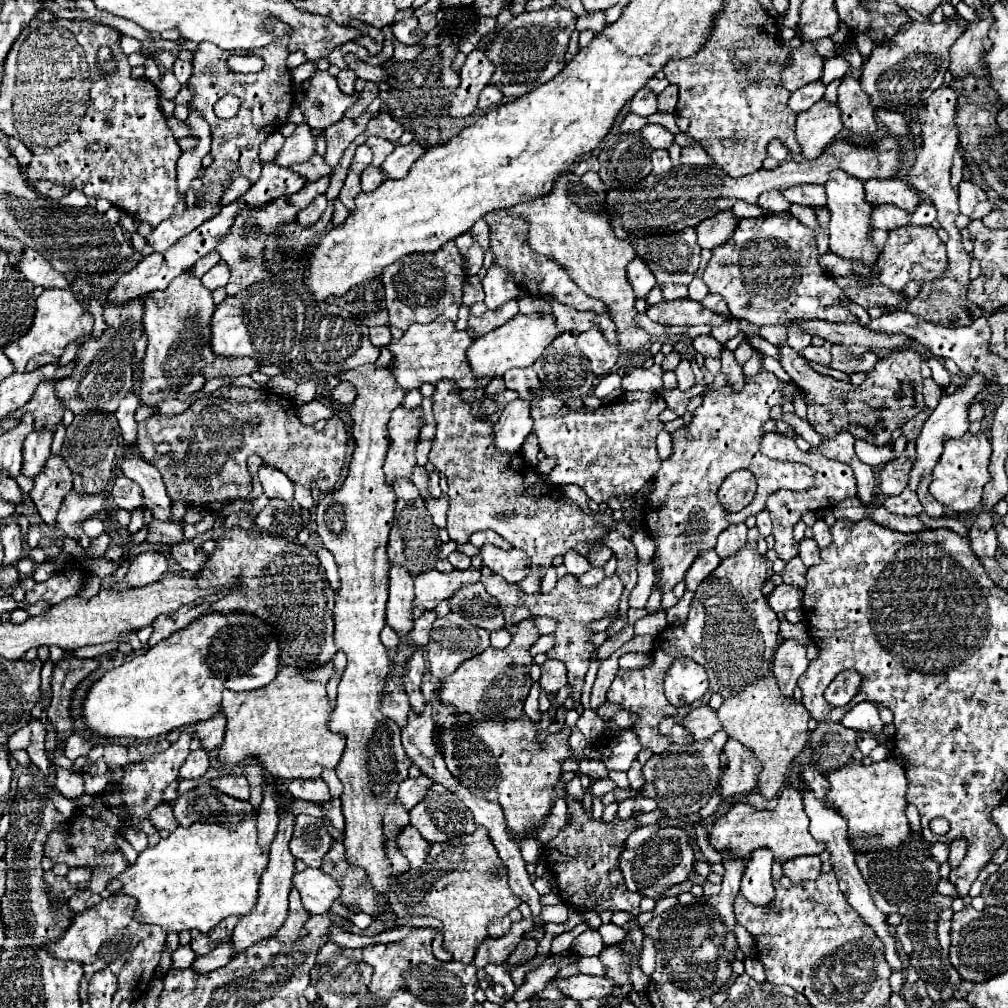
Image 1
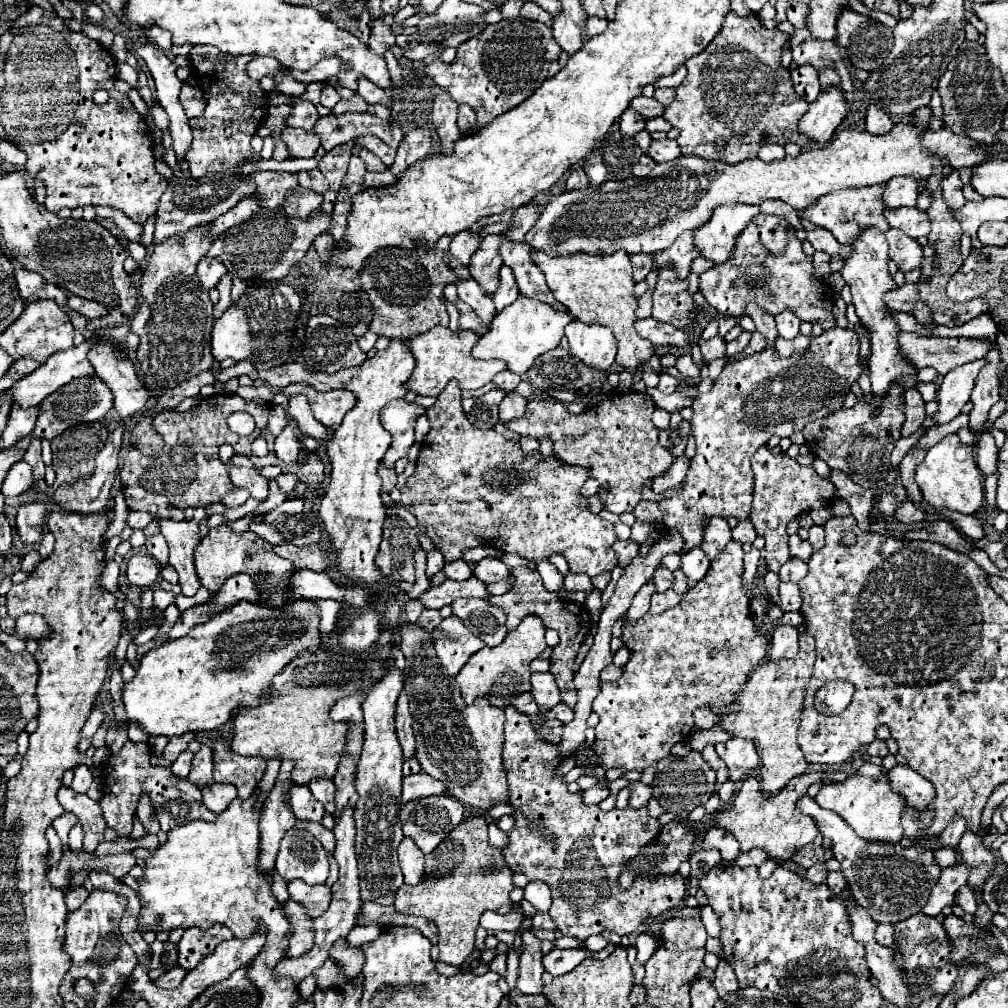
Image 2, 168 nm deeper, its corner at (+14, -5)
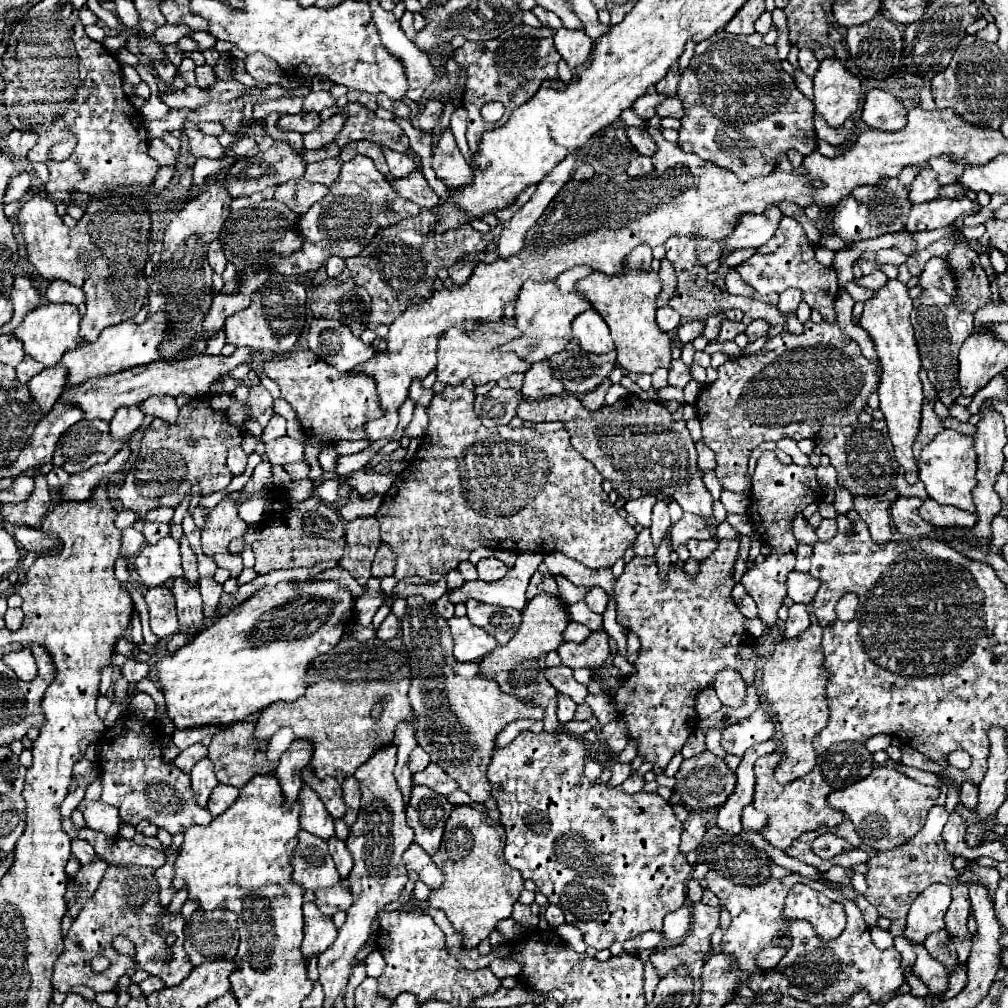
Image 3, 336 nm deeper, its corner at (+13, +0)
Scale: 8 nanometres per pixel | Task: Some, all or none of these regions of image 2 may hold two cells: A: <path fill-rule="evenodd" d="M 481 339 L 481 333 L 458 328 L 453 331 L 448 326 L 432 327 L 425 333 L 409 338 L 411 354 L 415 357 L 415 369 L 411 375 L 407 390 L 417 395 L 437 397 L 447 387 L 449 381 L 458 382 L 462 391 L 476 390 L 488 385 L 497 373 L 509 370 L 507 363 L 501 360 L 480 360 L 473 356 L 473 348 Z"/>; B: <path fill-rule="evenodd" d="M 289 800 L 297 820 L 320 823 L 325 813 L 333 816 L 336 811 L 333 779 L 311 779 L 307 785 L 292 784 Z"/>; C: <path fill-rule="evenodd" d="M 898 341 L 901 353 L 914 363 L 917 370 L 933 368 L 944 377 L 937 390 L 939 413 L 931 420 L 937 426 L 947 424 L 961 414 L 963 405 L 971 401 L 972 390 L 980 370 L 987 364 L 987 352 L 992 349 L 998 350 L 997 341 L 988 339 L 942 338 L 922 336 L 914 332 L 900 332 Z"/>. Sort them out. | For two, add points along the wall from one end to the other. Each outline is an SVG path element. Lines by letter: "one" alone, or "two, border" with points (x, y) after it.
A: one
B: two, border (307, 785), (307, 788), (323, 806), (325, 812)
C: two, border (984, 359), (977, 358), (964, 362), (942, 375)

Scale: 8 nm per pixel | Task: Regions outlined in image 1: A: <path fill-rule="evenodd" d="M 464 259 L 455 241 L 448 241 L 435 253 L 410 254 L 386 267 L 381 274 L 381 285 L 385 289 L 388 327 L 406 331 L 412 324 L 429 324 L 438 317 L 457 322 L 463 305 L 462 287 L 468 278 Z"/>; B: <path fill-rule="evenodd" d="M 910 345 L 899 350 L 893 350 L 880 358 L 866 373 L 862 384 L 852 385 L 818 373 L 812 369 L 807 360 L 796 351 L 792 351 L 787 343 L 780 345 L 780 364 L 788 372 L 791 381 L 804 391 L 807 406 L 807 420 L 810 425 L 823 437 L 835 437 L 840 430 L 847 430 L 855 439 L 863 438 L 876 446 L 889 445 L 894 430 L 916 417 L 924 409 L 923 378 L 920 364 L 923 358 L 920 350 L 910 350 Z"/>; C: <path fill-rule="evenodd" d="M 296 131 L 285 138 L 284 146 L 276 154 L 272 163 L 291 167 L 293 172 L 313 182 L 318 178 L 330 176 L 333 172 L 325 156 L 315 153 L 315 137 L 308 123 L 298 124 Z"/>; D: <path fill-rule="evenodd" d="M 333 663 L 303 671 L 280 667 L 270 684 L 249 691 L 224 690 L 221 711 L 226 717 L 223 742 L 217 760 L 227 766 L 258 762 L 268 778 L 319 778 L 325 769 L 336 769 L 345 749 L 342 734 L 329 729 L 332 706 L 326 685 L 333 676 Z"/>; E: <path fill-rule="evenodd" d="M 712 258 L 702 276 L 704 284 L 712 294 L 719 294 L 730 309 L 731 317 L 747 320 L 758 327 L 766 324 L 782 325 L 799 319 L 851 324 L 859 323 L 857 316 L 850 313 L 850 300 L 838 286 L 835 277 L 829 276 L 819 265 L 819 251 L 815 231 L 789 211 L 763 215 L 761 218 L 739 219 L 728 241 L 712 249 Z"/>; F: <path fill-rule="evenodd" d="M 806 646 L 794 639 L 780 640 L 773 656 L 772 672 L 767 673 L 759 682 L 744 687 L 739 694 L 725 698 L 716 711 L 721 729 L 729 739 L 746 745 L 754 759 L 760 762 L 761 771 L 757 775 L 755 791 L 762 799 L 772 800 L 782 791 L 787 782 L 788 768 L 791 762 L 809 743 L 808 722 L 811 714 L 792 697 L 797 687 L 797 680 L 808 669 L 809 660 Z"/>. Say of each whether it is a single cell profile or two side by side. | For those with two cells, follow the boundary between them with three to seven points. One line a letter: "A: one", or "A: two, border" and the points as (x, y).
A: one
B: one
C: two, border (315, 153), (306, 161), (295, 163), (291, 167)
D: one
E: one
F: two, border (772, 672), (777, 688), (786, 696), (791, 697)

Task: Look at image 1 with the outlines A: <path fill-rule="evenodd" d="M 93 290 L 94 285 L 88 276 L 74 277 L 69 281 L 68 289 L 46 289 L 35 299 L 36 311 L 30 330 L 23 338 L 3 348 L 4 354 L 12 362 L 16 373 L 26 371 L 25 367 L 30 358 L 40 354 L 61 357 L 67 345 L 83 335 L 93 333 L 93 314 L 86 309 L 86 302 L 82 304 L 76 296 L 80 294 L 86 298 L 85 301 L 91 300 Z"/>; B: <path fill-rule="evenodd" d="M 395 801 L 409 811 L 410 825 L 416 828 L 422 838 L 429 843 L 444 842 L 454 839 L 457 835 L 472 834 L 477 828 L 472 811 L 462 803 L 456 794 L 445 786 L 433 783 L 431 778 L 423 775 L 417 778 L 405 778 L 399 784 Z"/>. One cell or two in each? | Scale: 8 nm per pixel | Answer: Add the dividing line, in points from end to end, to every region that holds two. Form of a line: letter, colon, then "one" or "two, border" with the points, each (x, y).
A: one
B: two, border (432, 782), (425, 794), (409, 811)

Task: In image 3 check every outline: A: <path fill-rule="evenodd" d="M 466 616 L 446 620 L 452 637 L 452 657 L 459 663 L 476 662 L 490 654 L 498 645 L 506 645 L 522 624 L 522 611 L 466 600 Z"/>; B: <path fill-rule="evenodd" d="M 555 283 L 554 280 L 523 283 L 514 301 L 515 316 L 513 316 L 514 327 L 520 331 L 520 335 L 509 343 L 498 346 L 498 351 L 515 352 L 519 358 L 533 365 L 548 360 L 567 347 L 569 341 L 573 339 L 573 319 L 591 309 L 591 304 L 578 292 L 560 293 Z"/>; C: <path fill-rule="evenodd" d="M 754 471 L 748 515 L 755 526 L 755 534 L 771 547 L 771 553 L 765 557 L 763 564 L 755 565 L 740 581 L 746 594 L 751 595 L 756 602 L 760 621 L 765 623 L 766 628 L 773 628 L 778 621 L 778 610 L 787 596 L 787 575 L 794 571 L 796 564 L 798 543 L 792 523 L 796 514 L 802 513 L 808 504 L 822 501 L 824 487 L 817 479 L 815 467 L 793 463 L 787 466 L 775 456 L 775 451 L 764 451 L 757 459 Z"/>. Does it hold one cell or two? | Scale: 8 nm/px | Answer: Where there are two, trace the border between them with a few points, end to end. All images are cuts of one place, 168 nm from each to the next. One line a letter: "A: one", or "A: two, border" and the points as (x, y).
A: two, border (465, 617), (475, 625), (482, 627), (498, 644)
B: one
C: one

